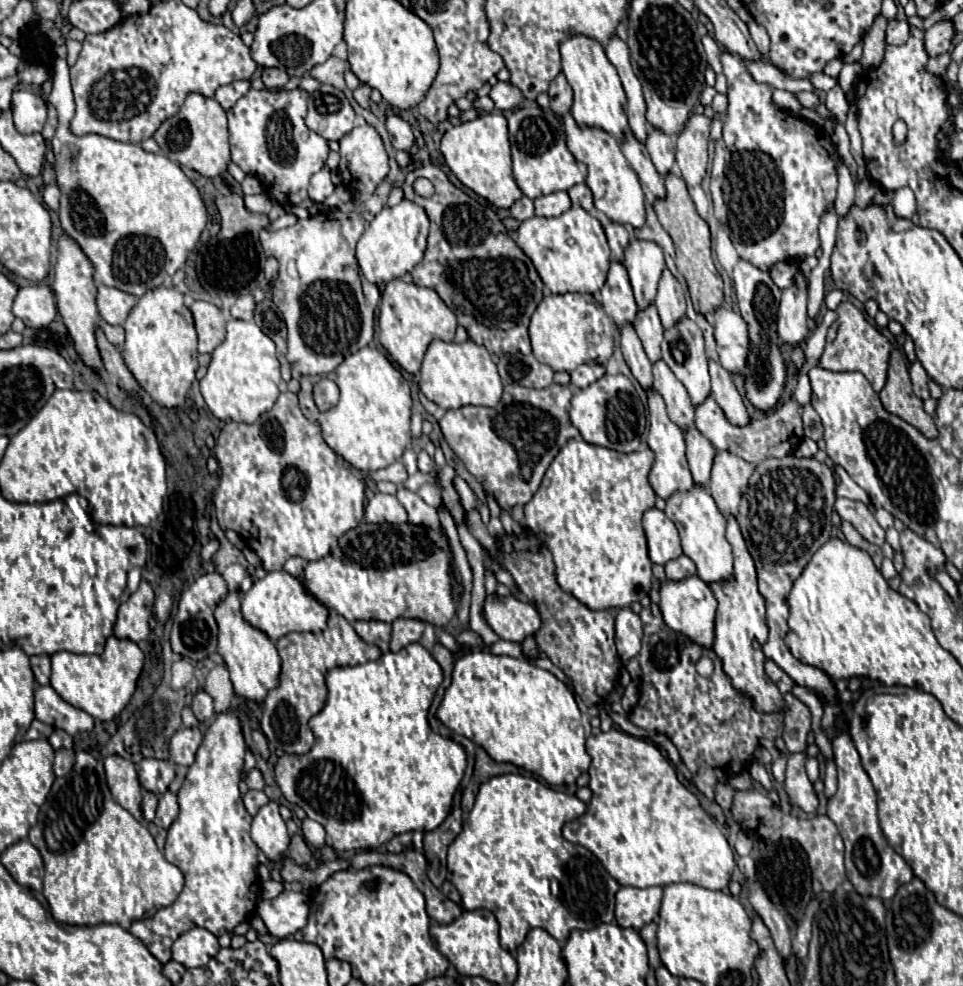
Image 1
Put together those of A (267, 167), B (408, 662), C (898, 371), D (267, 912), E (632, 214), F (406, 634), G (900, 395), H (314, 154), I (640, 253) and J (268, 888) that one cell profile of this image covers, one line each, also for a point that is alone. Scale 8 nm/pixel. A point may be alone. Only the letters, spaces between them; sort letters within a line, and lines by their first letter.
A H
B
C G
D
E
F
I
J

